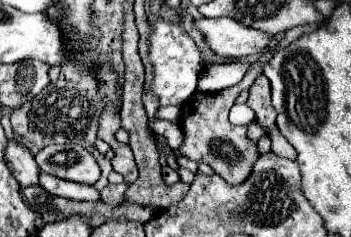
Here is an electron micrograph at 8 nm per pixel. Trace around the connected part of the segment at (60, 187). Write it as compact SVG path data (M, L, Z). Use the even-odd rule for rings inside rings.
M40 173L40 187L52 195L64 197L64 199L78 199L78 201L98 201L100 199L100 193L90 185L62 181L62 179L50 177L46 173Z

